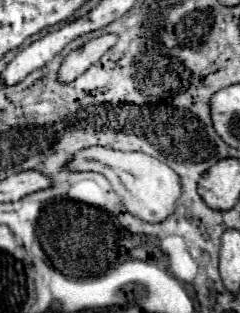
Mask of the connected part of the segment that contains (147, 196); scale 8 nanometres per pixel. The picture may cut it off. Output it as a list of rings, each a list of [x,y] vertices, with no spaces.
[[[88,147],[84,151],[78,151],[72,157],[72,163],[68,163],[70,171],[94,171],[102,173],[112,189],[120,195],[124,207],[136,215],[142,221],[148,223],[160,223],[164,221],[172,211],[174,203],[180,197],[180,179],[178,175],[162,161],[146,155],[146,153],[126,153],[116,151],[108,147]]]

